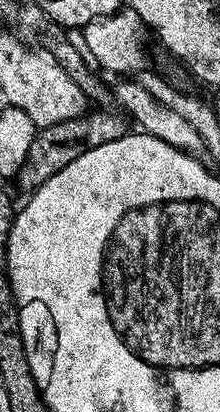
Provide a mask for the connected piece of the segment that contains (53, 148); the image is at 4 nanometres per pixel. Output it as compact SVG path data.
M87 110L76 118L61 120L52 126L38 128L35 131L34 141L28 150L28 158L16 177L16 183L23 188L23 193L29 194L35 192L40 186L44 186L44 182L48 182L48 178L52 178L52 174L60 174L60 170L64 170L64 166L68 166L68 162L76 162L76 158L80 158L80 154L84 154L88 150L96 150L96 146L116 142L128 135L128 128L126 128L128 120L121 111L118 111L119 113L110 112L114 110L94 111L98 112Z

